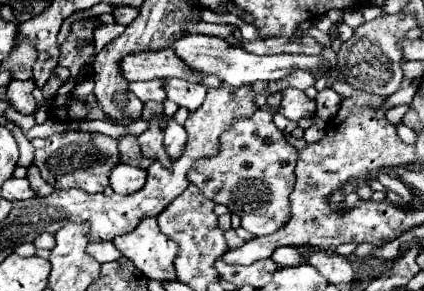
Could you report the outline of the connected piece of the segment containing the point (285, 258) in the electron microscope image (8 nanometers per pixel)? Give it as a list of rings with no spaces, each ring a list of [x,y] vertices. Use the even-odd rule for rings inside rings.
[[[280,247],[272,253],[272,259],[280,265],[280,267],[294,267],[294,265],[302,265],[306,263],[304,255],[300,249],[296,247]]]

